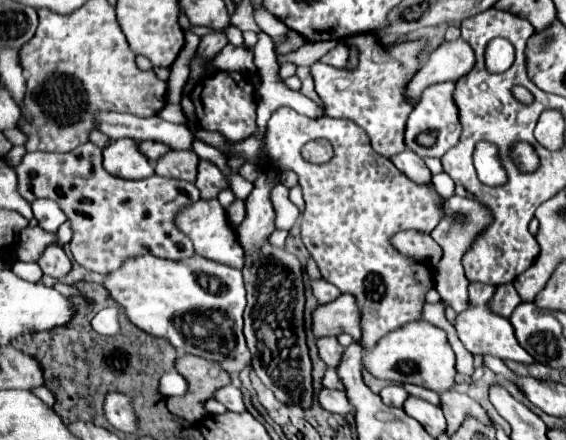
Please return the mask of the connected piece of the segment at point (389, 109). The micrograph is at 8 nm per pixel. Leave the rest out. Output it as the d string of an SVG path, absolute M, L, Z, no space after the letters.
M370 34L354 36L354 46L360 50L360 64L354 70L338 70L322 62L312 64L310 74L316 84L316 92L324 102L324 116L350 118L366 130L372 148L392 158L394 154L406 150L404 130L408 114L414 102L408 100L406 86L420 70L420 54L426 50L426 40L404 40L390 48L382 46Z

